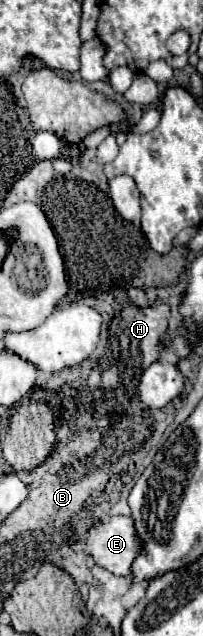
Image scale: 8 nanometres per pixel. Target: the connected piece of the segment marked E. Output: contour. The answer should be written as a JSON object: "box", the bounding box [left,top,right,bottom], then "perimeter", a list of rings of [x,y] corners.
{"box":[85,517,143,577],"perimeter":[[[111,517],[105,523],[97,523],[85,539],[85,553],[93,555],[95,563],[121,577],[131,575],[131,565],[143,549],[133,517]]]}

